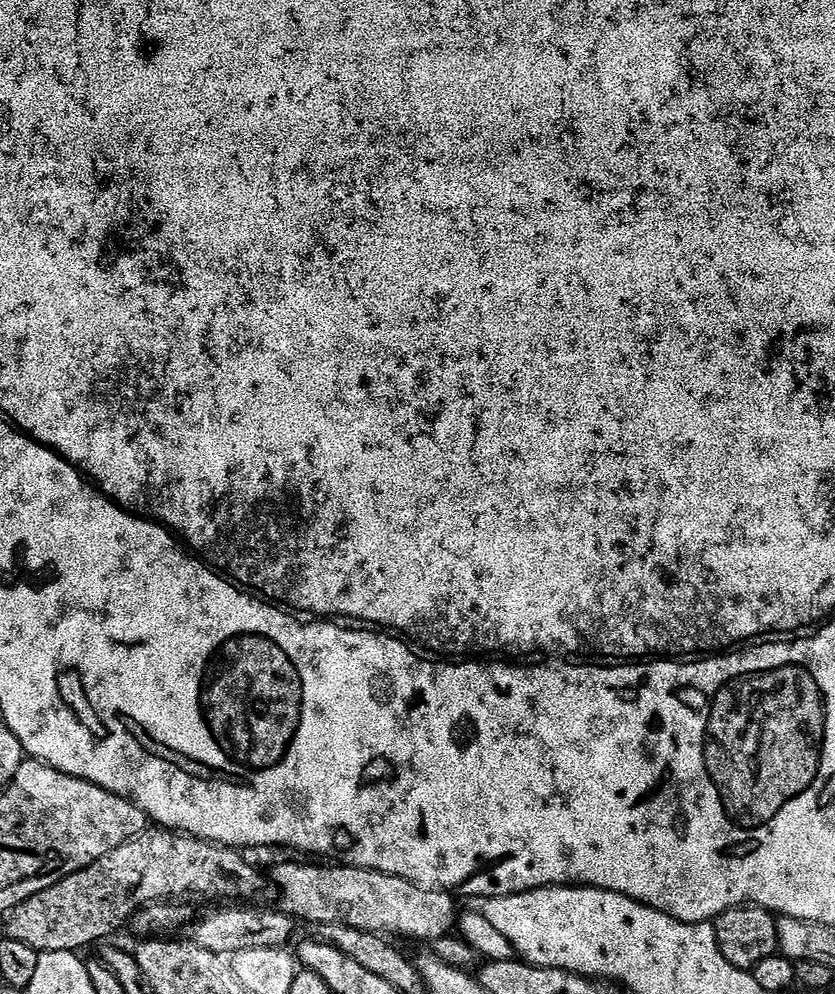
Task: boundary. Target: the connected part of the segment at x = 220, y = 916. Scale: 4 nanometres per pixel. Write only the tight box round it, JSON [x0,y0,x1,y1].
[190,906,298,958]

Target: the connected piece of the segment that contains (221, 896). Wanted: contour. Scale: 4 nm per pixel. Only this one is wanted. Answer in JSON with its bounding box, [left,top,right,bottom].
[3,826,266,953]

